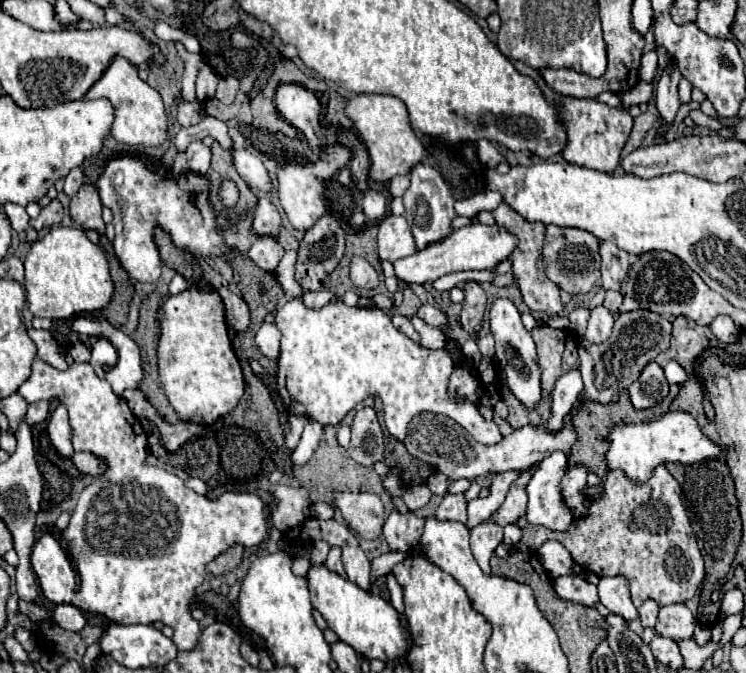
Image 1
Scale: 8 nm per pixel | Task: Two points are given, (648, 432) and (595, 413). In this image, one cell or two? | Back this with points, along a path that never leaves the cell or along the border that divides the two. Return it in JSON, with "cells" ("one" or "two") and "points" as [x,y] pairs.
{"cells":"two","points":[[608,470],[605,457],[610,447],[609,435],[616,426],[650,423],[658,416],[669,411]]}

